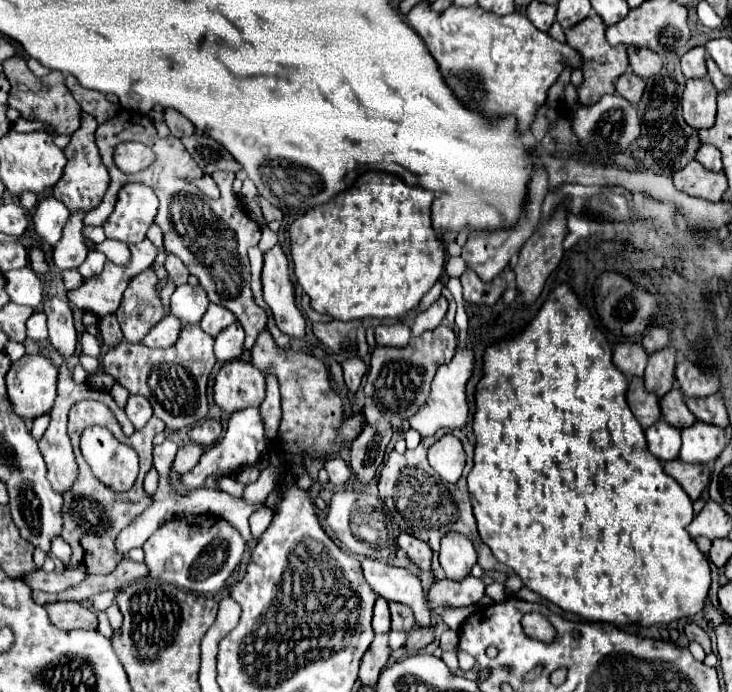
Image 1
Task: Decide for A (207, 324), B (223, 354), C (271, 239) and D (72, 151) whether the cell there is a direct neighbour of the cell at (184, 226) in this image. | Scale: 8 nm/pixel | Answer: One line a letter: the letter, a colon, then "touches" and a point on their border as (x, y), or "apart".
A: touches (225, 308)
B: touches (244, 336)
C: touches (261, 235)
D: touches (104, 166)

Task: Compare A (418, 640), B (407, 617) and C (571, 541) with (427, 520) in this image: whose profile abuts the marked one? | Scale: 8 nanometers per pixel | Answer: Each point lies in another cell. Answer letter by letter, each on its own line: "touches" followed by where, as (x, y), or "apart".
A: apart
B: apart
C: touches (479, 534)

